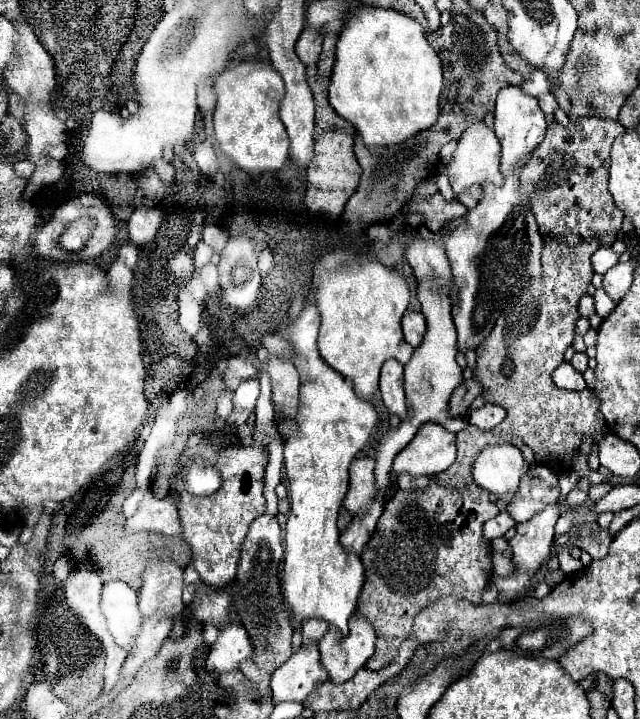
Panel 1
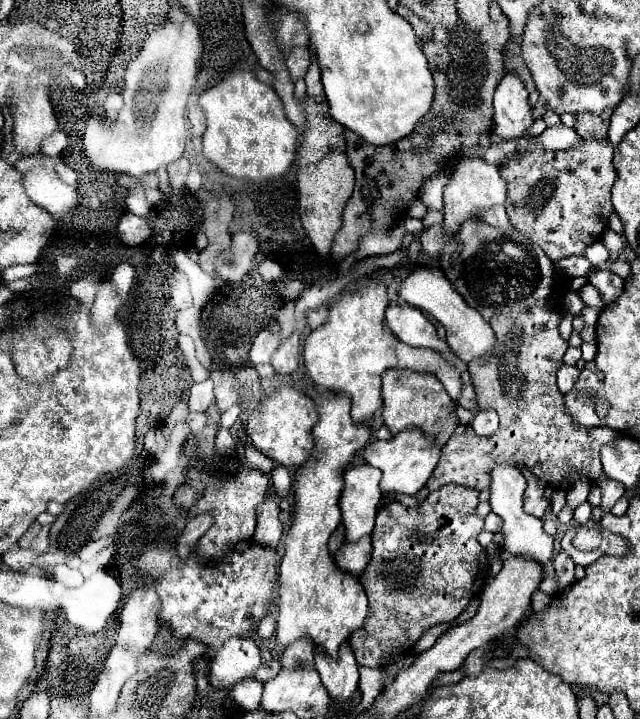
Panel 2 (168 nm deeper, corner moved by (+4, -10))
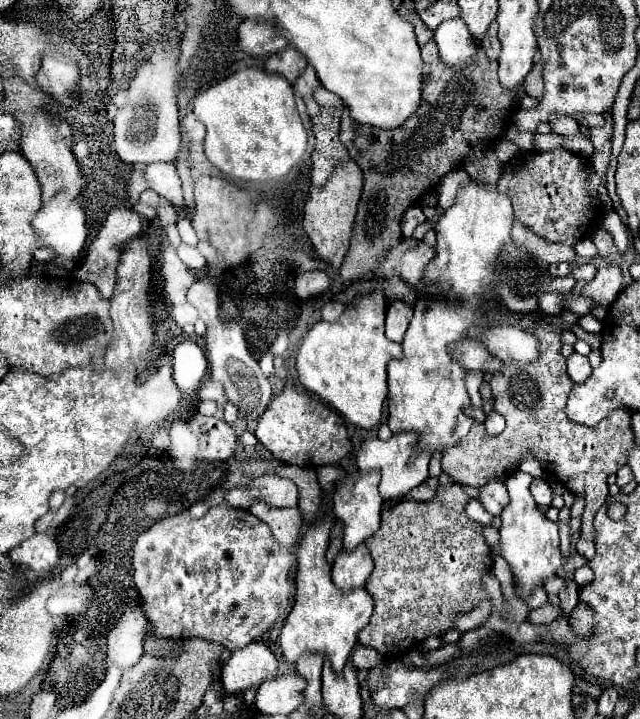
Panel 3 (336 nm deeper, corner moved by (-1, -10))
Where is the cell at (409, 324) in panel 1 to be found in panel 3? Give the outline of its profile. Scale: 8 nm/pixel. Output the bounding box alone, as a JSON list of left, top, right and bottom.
[385,301,413,343]

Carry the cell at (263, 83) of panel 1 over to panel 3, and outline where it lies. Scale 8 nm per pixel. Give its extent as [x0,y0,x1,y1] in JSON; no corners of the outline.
[193,67,307,179]

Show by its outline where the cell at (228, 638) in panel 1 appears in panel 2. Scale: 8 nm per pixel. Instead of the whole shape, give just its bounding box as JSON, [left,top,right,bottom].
[210,637,260,689]

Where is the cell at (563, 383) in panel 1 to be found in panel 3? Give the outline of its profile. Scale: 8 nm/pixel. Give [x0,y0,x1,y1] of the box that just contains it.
[567,353,591,383]

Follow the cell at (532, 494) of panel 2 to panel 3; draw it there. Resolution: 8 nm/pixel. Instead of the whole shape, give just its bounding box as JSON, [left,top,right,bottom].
[531,479,551,507]

